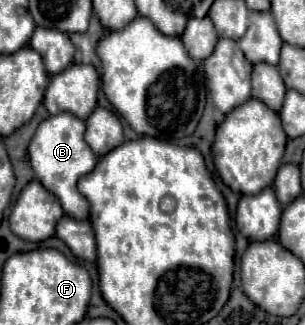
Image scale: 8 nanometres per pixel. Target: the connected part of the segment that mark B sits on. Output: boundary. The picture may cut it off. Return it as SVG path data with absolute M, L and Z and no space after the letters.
M55 114L49 116L47 120L43 120L29 144L29 156L31 156L31 166L35 170L37 180L59 198L63 210L67 216L71 218L87 218L89 216L89 204L83 198L83 194L79 194L77 190L77 180L85 174L89 174L95 164L97 164L97 156L93 154L93 150L87 146L87 142L83 140L85 134L85 122L75 118L73 114Z

